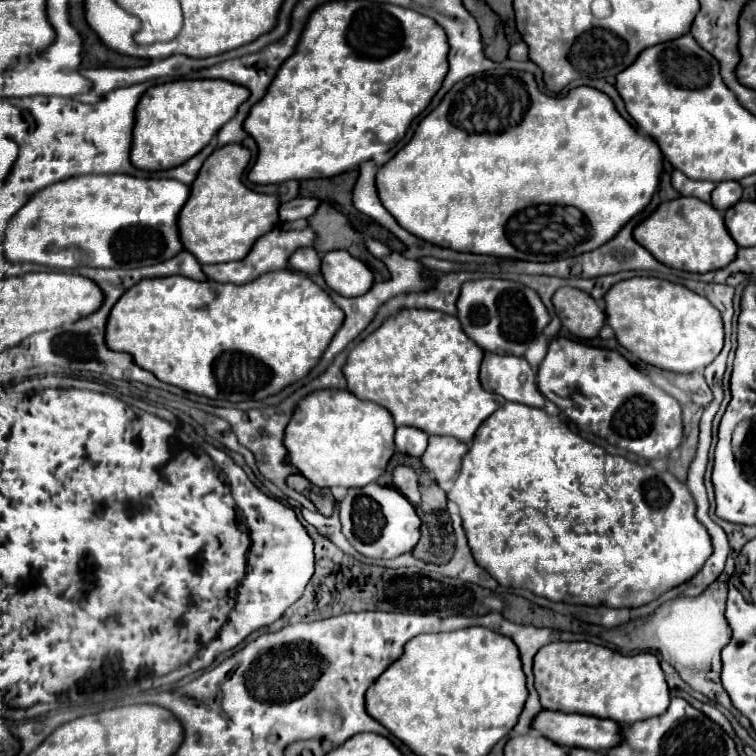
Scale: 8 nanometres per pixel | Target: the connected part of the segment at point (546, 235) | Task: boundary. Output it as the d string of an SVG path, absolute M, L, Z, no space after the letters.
M495 68L491 72L483 72L477 76L467 76L459 80L417 126L413 138L387 162L377 170L377 194L381 204L387 208L391 216L411 234L433 242L441 248L451 248L455 252L469 254L487 254L495 258L513 258L513 260L529 260L529 262L551 262L561 258L579 256L583 252L595 250L611 240L627 220L639 214L649 202L659 184L661 172L661 152L657 144L637 132L621 114L615 110L611 98L601 90L579 86L569 90L563 98L553 98L537 90L537 82L529 72Z

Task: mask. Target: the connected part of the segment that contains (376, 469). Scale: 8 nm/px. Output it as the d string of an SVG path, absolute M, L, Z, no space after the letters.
M325 388L325 390L315 390L297 402L295 412L285 428L285 448L291 464L315 486L353 488L353 486L365 486L369 482L375 482L385 472L395 452L393 434L395 434L393 418L383 406L369 400L361 400L349 390Z

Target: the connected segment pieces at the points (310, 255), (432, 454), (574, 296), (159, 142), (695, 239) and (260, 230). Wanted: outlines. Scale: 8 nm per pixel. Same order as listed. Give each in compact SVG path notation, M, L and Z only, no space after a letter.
M299 248L299 252L291 254L291 266L305 274L319 274L319 254L315 248Z
M429 436L429 446L421 456L423 466L435 476L437 485L453 484L461 470L461 460L469 446L453 436Z
M559 288L559 292L553 296L553 306L561 318L561 324L577 338L591 340L593 334L599 336L599 330L605 324L605 312L583 290Z
M173 80L151 86L135 110L129 160L141 170L167 170L195 156L249 98L247 88L227 80Z
M685 196L661 202L653 214L635 226L633 238L659 262L685 272L709 272L723 268L733 262L737 254L737 244L731 240L721 214L709 202Z
M225 144L209 154L191 184L191 194L177 216L177 226L183 248L189 250L199 264L241 260L253 242L279 220L279 200L269 194L253 192L241 182L249 158L249 150L241 144Z

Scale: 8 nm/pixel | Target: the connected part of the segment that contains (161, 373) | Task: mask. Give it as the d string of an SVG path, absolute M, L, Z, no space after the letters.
M267 272L267 276L241 286L163 276L141 280L119 298L107 320L105 340L107 348L131 354L135 364L155 374L161 382L207 398L243 402L263 400L307 376L341 322L343 312L339 312L339 306L309 276L299 272Z

